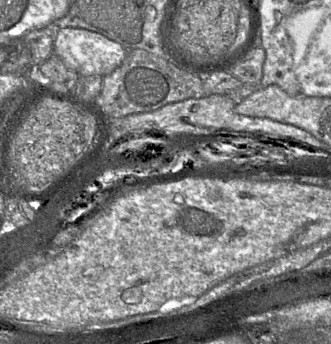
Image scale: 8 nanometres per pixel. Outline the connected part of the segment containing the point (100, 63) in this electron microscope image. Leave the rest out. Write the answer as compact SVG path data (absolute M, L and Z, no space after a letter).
M61 28L55 33L54 55L79 76L105 76L122 64L127 51L102 34L83 28Z

